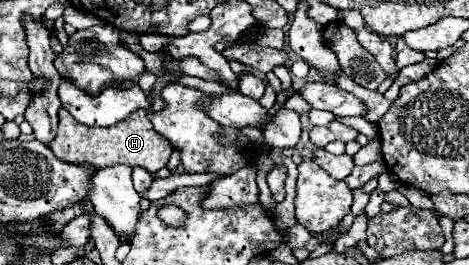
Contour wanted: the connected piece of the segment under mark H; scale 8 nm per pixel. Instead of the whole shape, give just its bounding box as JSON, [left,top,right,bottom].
[50,110,174,174]

